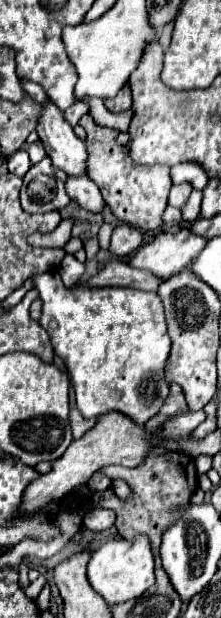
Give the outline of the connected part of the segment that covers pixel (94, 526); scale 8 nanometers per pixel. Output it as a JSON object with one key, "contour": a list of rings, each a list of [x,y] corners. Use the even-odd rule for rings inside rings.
{"contour":[[[93,509],[85,515],[83,525],[95,533],[107,531],[115,525],[115,513],[111,509]]]}

